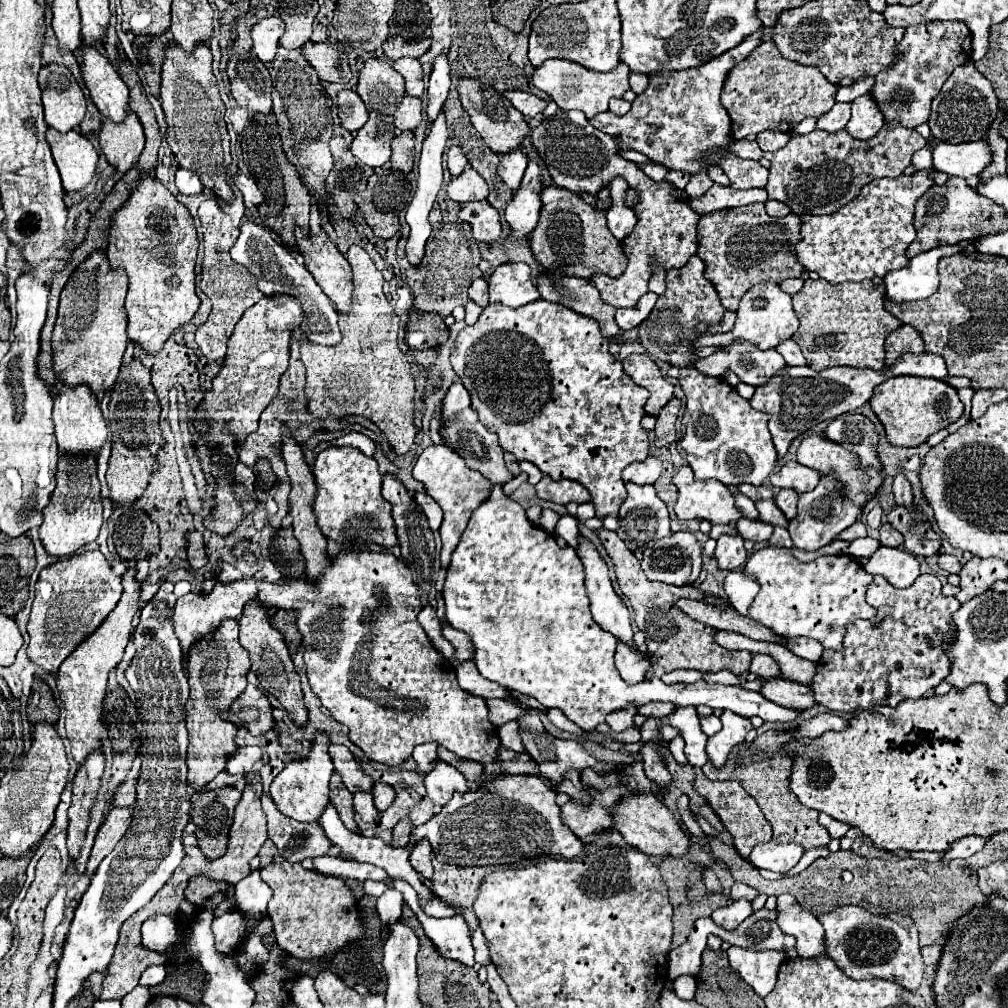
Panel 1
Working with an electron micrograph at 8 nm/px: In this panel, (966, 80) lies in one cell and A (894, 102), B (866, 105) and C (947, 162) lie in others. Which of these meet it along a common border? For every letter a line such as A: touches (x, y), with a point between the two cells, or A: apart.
A: touches (942, 86)
B: apart
C: touches (959, 142)

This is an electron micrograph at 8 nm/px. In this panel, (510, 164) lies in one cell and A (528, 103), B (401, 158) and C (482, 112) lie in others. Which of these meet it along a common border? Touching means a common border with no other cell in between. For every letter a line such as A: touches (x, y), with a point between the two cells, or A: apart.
A: apart
B: apart
C: touches (509, 151)

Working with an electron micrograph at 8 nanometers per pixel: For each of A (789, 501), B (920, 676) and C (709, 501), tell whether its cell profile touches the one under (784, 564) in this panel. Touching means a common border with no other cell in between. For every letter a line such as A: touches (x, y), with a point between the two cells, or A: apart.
A: apart
B: touches (856, 620)
C: apart

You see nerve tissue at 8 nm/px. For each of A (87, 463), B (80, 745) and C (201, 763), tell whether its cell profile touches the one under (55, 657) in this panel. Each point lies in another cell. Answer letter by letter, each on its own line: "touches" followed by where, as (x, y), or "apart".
A: touches (67, 556)
B: touches (97, 629)
C: apart

